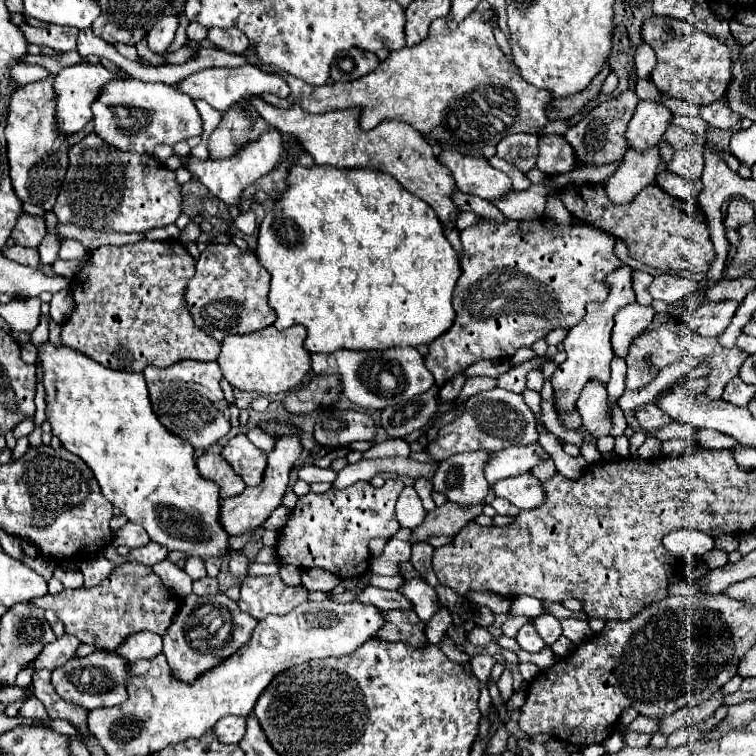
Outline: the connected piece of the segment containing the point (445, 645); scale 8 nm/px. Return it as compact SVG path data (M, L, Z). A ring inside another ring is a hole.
M445 636L443 638L443 642L439 644L439 648L453 660L453 662L461 662L461 664L467 664L471 658L465 654L465 652L461 652L459 648L457 648L457 644L449 638L449 636Z

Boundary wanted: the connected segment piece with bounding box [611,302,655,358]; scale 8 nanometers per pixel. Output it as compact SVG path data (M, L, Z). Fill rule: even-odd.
M637 302L625 306L615 314L615 326L611 334L613 352L617 358L625 358L629 352L631 342L647 330L647 326L653 322L655 310L651 306L641 306Z

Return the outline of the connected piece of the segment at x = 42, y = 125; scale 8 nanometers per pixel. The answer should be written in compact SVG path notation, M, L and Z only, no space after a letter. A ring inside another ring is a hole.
M55 76L21 86L11 96L7 118L7 156L11 166L11 184L21 202L53 210L59 186L67 172L67 138L55 134L55 104L51 102L51 82Z

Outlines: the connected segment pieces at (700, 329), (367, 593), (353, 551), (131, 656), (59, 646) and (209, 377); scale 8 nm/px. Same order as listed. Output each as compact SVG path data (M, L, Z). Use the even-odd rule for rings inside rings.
M717 302L715 306L699 306L691 314L687 312L681 318L681 322L689 330L697 332L699 336L705 336L705 338L719 336L729 326L729 322L731 322L737 306L739 306L737 302Z
M367 586L359 598L361 602L375 602L381 610L395 610L395 608L403 608L403 610L409 610L413 608L413 604L401 596L401 592L391 592L391 590L381 590L381 588L373 588L373 586Z
M389 478L383 488L375 488L369 482L357 482L347 490L327 490L325 494L307 492L297 500L297 506L291 510L285 528L279 534L279 542L275 546L275 554L281 564L293 564L297 568L323 568L335 574L337 578L359 578L367 572L369 566L369 540L377 536L391 538L401 526L395 522L395 502L403 490L401 478Z
M151 632L133 634L131 638L127 638L127 642L123 642L123 646L119 646L117 652L119 652L119 656L125 656L129 662L155 658L155 656L159 656L163 652L161 636L151 634Z
M65 634L65 636L57 638L57 642L47 644L47 646L43 648L43 652L41 652L33 662L29 662L27 666L33 668L33 670L47 668L47 670L53 672L55 668L63 666L69 658L73 658L77 646L79 646L79 644L75 642L75 638L67 638L67 634Z
M179 360L167 368L147 366L143 370L153 412L159 422L175 436L187 440L195 450L211 448L219 438L229 430L229 404L221 392L221 374L217 362L197 362L197 360Z

